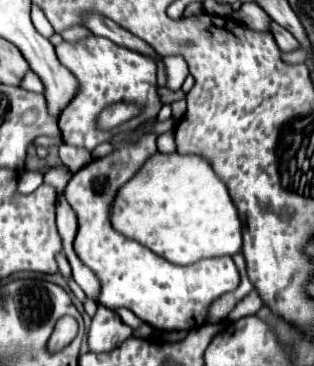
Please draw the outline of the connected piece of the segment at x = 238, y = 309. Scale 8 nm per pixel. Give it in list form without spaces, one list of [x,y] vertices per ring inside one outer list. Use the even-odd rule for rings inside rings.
[[[252,290],[252,294],[248,294],[244,300],[240,300],[240,302],[234,306],[234,312],[230,312],[230,316],[226,316],[226,318],[228,318],[228,322],[234,322],[234,320],[238,320],[238,318],[256,314],[260,306],[262,306],[262,300],[258,298],[258,292]]]

